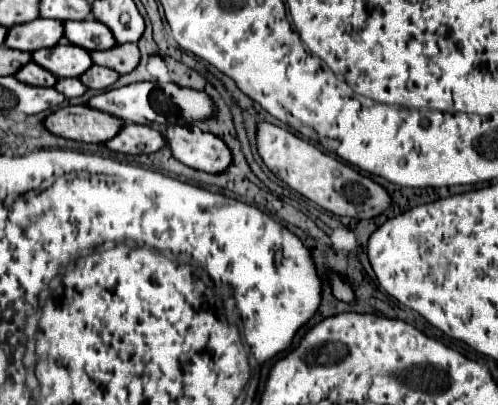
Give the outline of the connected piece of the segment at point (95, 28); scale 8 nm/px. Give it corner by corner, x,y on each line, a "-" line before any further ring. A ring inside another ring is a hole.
89,16
85,22
65,22
65,38
89,52
109,50
117,44
111,30
93,16

